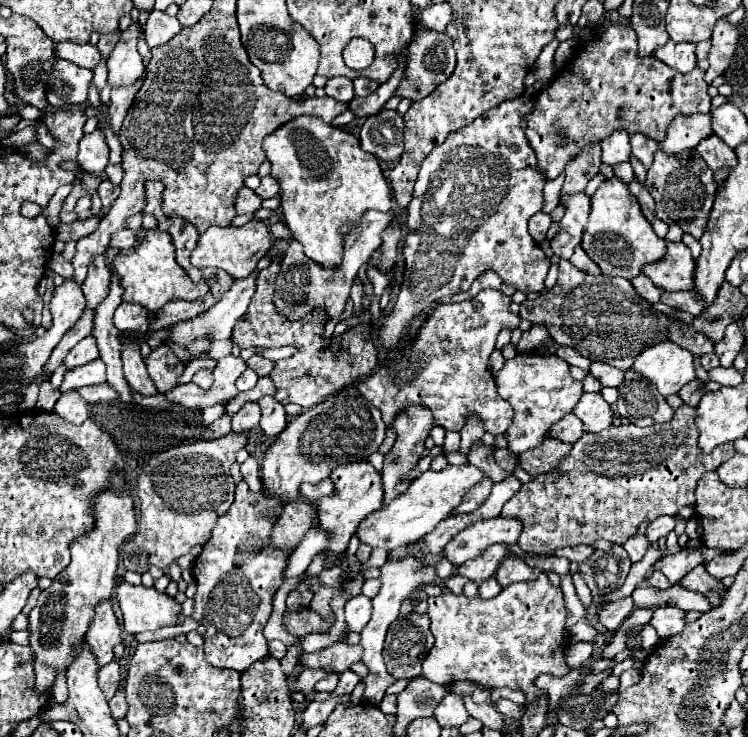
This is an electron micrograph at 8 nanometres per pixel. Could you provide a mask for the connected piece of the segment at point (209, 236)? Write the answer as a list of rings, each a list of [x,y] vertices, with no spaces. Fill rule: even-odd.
[[[248,222],[240,228],[236,226],[210,226],[198,240],[196,250],[192,252],[192,264],[196,268],[220,268],[226,270],[232,278],[246,278],[254,272],[258,260],[266,254],[266,250],[272,248],[272,238],[270,238],[270,230],[264,222]]]

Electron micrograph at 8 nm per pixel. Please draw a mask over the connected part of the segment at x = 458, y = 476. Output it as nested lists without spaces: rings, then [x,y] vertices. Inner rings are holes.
[[[448,464],[440,472],[428,470],[428,472],[420,474],[402,496],[392,500],[388,506],[382,506],[378,512],[368,514],[360,522],[360,526],[358,526],[360,542],[370,544],[370,546],[380,546],[386,550],[394,550],[402,544],[420,540],[422,536],[432,532],[438,526],[438,522],[446,520],[460,506],[460,502],[468,494],[468,490],[474,488],[484,478],[486,476],[482,474],[482,470],[478,470],[472,464],[464,464],[464,466]]]

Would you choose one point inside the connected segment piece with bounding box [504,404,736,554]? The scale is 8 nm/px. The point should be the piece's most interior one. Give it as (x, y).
(612, 481)

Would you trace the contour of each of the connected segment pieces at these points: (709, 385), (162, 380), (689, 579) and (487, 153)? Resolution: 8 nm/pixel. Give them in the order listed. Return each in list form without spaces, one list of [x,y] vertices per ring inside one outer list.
[[[696,378],[696,380],[692,380],[690,384],[686,384],[680,392],[678,392],[678,396],[682,398],[682,400],[700,400],[706,392],[714,392],[714,390],[718,390],[720,388],[720,384],[718,382],[712,382],[712,380],[700,380],[700,378]]]
[[[166,344],[152,350],[150,356],[144,358],[144,362],[148,366],[148,374],[156,384],[158,392],[164,392],[164,394],[178,386],[178,378],[184,374],[184,368],[186,368]]]
[[[696,566],[690,574],[686,574],[686,576],[682,578],[682,582],[680,582],[680,584],[682,584],[682,586],[686,586],[686,588],[690,588],[690,590],[702,592],[704,596],[708,596],[710,592],[718,592],[718,594],[720,594],[720,598],[724,598],[724,592],[726,592],[726,588],[724,588],[722,580],[718,580],[718,578],[710,576],[710,574],[706,572],[706,568],[704,568],[704,566]]]
[[[532,98],[506,100],[500,106],[478,116],[470,126],[452,132],[444,144],[436,146],[418,174],[412,202],[408,204],[408,234],[404,238],[404,282],[400,286],[394,308],[384,316],[378,326],[378,340],[384,348],[398,348],[416,320],[422,318],[424,310],[430,310],[438,300],[466,292],[470,284],[484,272],[494,270],[508,286],[524,294],[542,292],[544,278],[550,268],[550,258],[540,250],[540,246],[528,234],[528,218],[542,210],[542,188],[544,178],[536,166],[536,154],[530,148],[524,130],[526,122],[522,114],[532,110]]]

